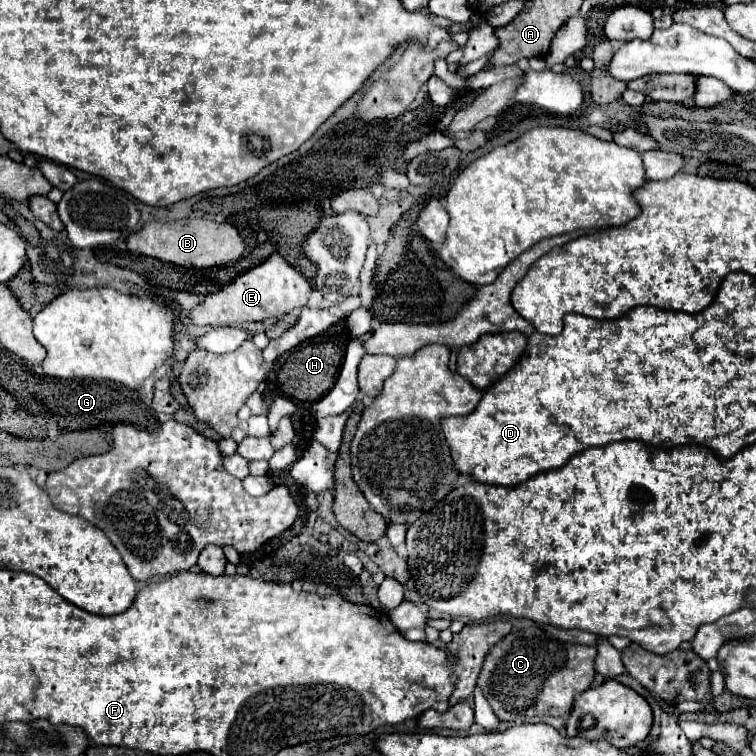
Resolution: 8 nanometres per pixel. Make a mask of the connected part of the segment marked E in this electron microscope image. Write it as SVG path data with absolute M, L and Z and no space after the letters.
M271 254L263 264L247 270L231 284L225 284L219 292L209 294L201 306L191 312L191 320L197 326L225 326L243 322L263 322L269 318L279 318L295 308L303 308L311 296L313 288L309 280L281 254Z

